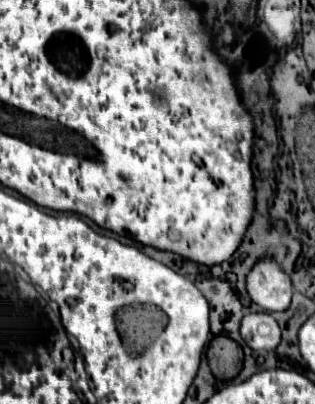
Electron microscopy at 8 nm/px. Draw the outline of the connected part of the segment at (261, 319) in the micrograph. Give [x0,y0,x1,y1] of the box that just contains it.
[240,312,280,350]

